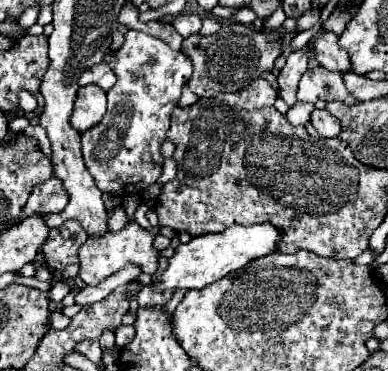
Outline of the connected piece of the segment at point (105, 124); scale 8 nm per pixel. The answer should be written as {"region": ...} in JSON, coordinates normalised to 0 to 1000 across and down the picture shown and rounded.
{"region":[[[330,81],[320,119],[284,156],[304,221],[278,243],[278,296],[258,334],[211,361],[211,420],[227,464],[263,518],[340,528],[371,518],[418,469],[412,394],[428,377],[438,302],[459,286],[464,243],[495,205],[479,146],[443,135],[418,108]]]}

